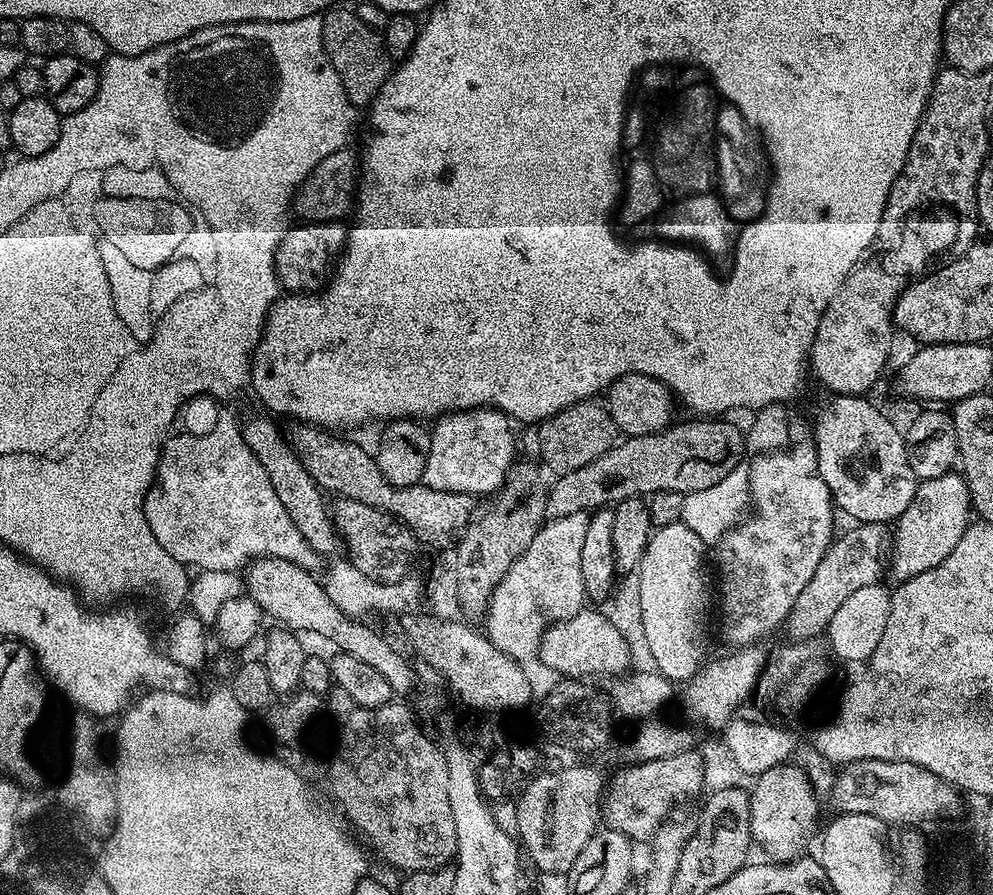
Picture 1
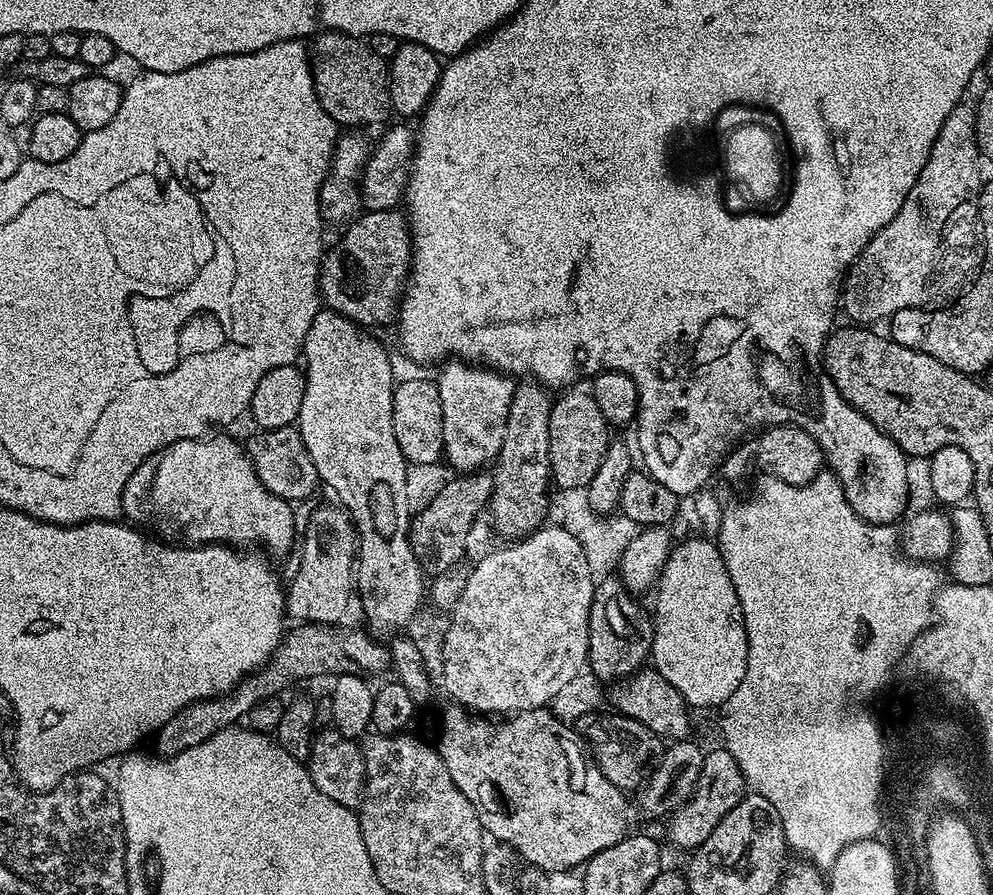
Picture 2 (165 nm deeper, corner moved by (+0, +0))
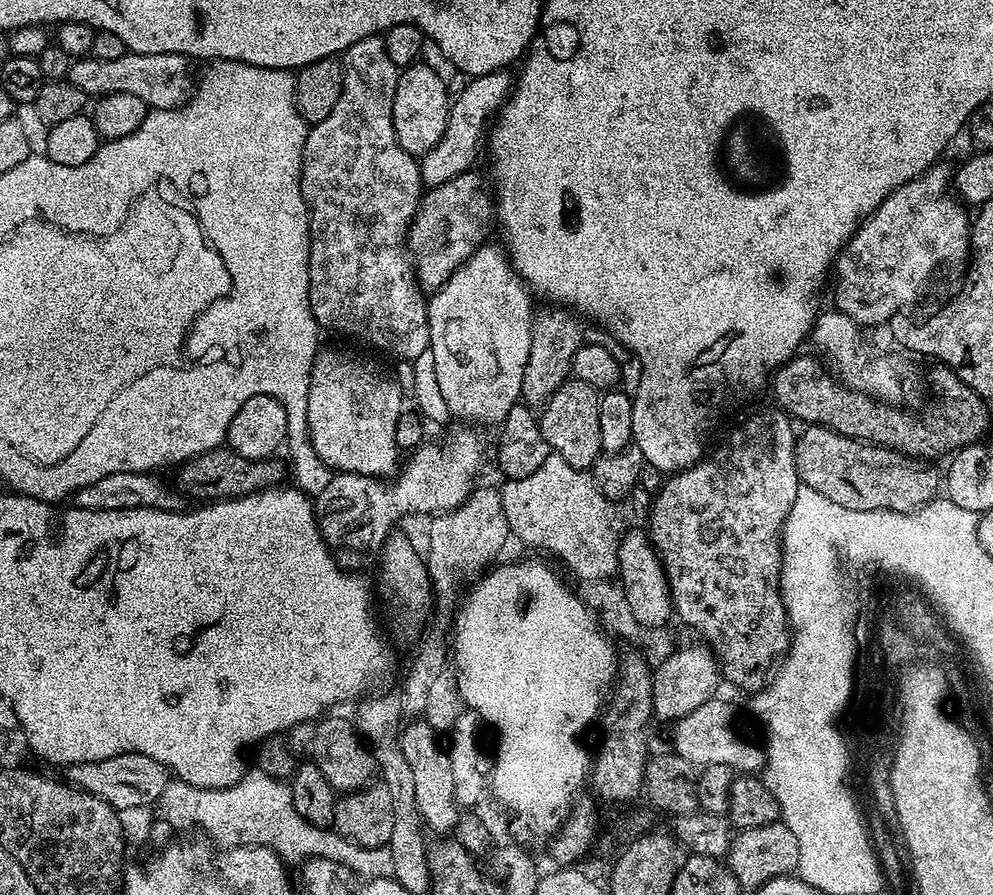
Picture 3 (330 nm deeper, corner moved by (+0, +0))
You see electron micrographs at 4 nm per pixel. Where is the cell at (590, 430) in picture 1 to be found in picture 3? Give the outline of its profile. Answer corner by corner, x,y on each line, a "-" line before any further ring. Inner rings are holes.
575,378
567,379
543,405
539,413
542,438
546,438
549,449
576,469
591,469
602,454
602,434
598,431
598,402
601,393
594,386

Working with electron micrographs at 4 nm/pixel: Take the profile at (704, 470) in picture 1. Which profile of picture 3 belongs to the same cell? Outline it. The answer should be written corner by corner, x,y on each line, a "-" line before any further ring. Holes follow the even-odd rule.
808,426
803,430
804,433
797,435
795,450
796,472
803,487
826,494
830,502
838,502
838,506
846,506
846,510
891,508
893,512
911,512
921,503
916,493
919,459
843,436
823,426

